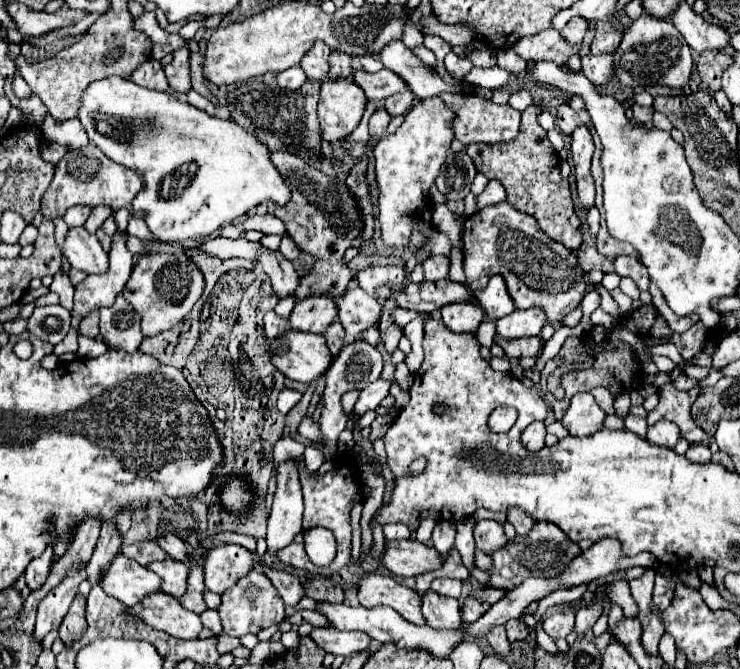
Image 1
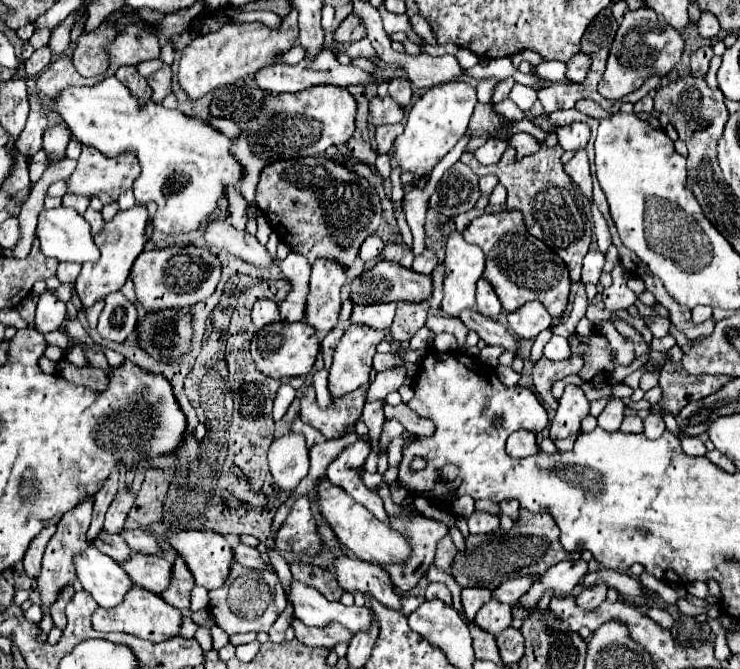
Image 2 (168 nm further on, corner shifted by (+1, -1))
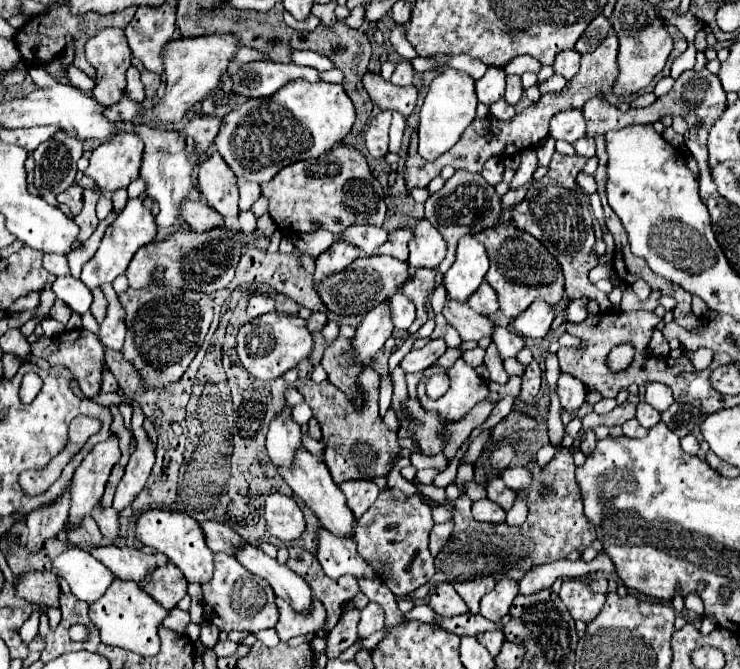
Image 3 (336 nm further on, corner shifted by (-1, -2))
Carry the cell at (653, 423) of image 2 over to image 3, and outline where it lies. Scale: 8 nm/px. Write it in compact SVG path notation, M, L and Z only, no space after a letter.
M640 400L640 404L636 406L636 420L640 426L652 428L654 424L660 422L660 412L656 408L652 408L650 404L646 404L644 400Z

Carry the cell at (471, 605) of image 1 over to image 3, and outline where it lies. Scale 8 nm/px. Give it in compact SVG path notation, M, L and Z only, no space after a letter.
M478 578L478 580L466 580L466 582L454 582L452 584L454 590L464 598L464 602L468 604L470 612L472 614L478 614L478 604L480 604L480 598L484 594L488 594L496 582L494 578Z

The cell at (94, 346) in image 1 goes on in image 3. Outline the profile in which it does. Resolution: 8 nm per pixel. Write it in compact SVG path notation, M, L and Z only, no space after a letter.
M130 198L126 202L126 206L122 208L122 212L118 214L118 218L114 220L114 224L106 230L104 240L100 242L98 252L94 254L92 260L88 260L82 268L82 276L80 280L92 290L98 288L104 282L112 282L116 276L124 274L132 256L136 254L136 250L144 244L150 244L156 238L156 222L154 222L154 214L142 204L140 198Z

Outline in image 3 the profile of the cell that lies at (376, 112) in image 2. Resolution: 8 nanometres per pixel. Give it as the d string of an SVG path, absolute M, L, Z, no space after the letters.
M366 72L364 88L370 94L372 102L382 110L398 110L404 116L410 116L416 106L416 96L418 96L416 86L394 86L380 74Z

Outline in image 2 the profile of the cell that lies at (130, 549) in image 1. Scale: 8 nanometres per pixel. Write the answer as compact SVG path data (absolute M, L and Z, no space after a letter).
M102 531L102 535L98 535L98 539L94 539L92 545L98 547L98 549L102 549L106 555L114 557L118 563L120 563L120 561L124 563L126 557L130 557L130 555L134 553L134 551L128 547L128 543L122 541L120 535L106 535L104 531Z

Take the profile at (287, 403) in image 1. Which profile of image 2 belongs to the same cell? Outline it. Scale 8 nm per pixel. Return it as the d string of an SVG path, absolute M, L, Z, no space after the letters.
M284 381L274 399L274 421L278 421L286 413L286 409L294 401L294 397L296 397L296 391L292 389L292 385L288 381Z

